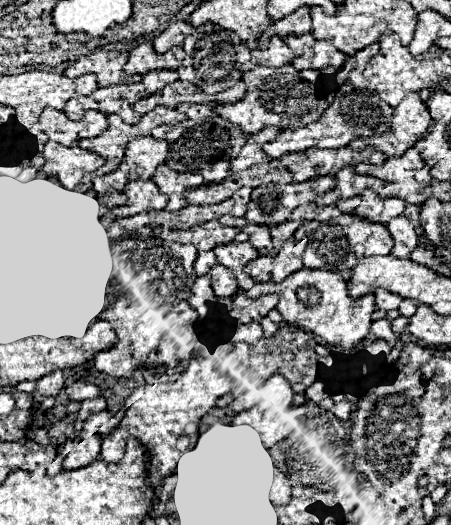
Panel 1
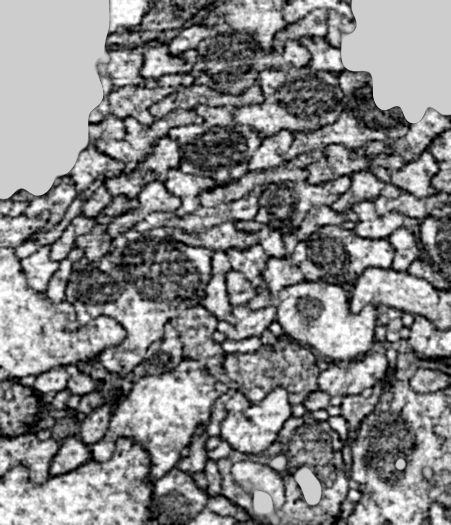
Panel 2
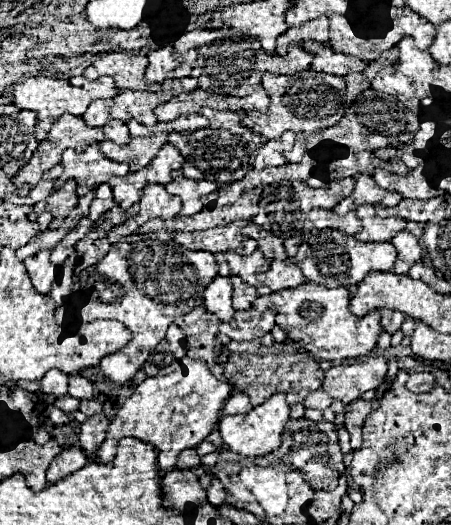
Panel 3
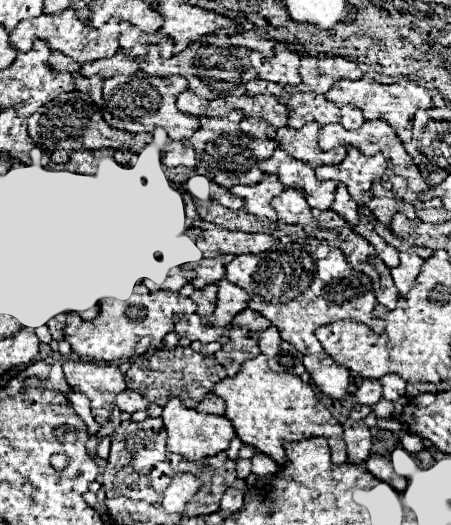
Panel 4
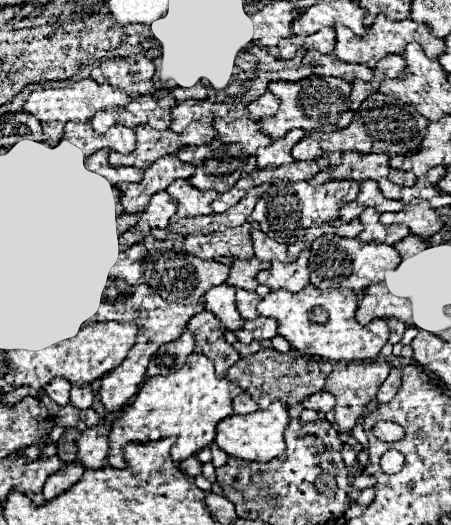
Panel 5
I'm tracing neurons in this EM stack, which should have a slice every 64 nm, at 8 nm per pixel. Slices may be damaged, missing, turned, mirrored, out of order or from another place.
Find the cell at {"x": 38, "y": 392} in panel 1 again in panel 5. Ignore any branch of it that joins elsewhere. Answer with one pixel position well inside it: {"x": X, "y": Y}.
{"x": 59, "y": 390}

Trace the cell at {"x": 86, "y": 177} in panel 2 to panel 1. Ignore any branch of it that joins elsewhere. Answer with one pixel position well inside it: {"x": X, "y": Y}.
{"x": 70, "y": 165}

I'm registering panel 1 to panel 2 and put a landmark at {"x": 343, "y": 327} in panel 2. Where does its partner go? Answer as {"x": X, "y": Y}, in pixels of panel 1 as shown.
{"x": 345, "y": 317}

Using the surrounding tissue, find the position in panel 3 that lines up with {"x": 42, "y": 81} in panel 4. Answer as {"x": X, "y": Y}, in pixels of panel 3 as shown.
{"x": 408, "y": 81}

